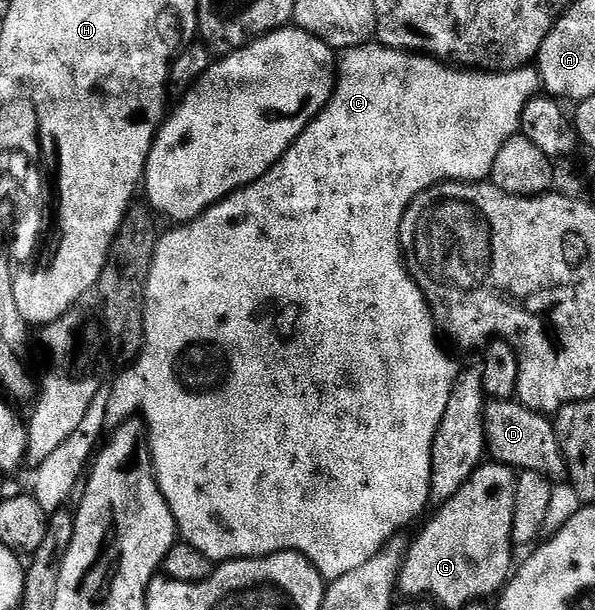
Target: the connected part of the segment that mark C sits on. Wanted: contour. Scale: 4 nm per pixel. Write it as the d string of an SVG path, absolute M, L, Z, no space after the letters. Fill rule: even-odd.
M367 43L367 44L364 44L364 45L358 45L358 46L357 46L357 47L355 47L355 48L354 48L354 49L348 49L348 50L345 50L345 52L343 52L343 53L342 53L342 54L341 54L341 57L340 57L340 60L339 60L339 61L338 61L338 62L337 62L337 65L336 65L336 80L335 80L335 82L334 82L334 93L333 93L333 94L332 94L332 96L331 96L331 97L330 97L330 101L329 101L329 103L327 103L327 104L326 104L326 105L325 105L325 107L324 107L324 108L322 108L322 110L320 110L320 111L319 111L319 113L318 113L318 116L317 116L317 117L315 117L315 118L314 118L314 120L313 120L313 121L311 121L311 122L310 122L310 126L308 126L308 128L306 128L306 129L305 129L305 131L304 131L304 132L303 132L303 133L302 133L302 134L300 134L300 135L299 135L299 136L298 136L298 137L297 137L297 139L295 139L295 140L294 140L294 141L293 141L293 142L292 142L292 143L291 143L291 144L290 144L290 150L288 150L288 152L287 152L287 153L286 153L286 154L285 154L285 155L283 155L283 157L281 157L281 159L279 159L279 160L278 160L278 162L276 162L276 164L275 164L275 165L274 165L274 166L272 166L272 167L271 167L271 169L270 169L270 170L269 170L269 171L268 171L268 172L266 172L266 174L264 174L264 176L262 176L262 178L260 178L260 179L259 179L259 181L253 181L253 182L252 182L252 183L251 183L251 184L250 184L250 185L245 185L245 186L244 186L244 187L243 187L243 188L242 188L242 189L238 189L238 190L237 190L237 191L235 191L235 192L234 192L234 193L229 193L229 194L228 194L228 195L227 195L227 196L226 196L226 198L225 198L225 199L224 199L224 200L222 200L222 201L217 201L217 202L216 202L216 203L215 203L215 204L214 204L214 205L212 205L212 206L210 206L210 208L209 208L209 209L207 209L207 210L206 210L206 212L205 212L205 213L203 213L203 214L202 214L202 216L201 216L201 217L198 217L198 218L196 218L196 220L194 220L194 221L192 221L192 222L189 222L189 223L182 223L182 224L179 224L179 225L178 225L178 226L177 226L177 227L170 227L170 230L168 230L168 231L167 231L167 233L166 233L166 230L165 230L165 232L163 232L163 233L162 233L162 234L161 234L161 236L159 236L159 239L158 239L158 243L157 243L157 245L156 245L156 251L155 251L155 252L154 252L154 258L153 258L153 259L152 259L152 267L151 267L151 268L150 268L150 270L149 270L149 271L148 271L148 283L147 283L147 284L146 284L146 310L145 310L145 311L144 311L144 325L143 325L143 343L142 343L142 350L140 350L140 352L139 352L139 355L138 355L138 358L137 358L137 359L136 359L136 360L135 360L135 361L134 361L134 363L133 363L133 364L131 364L131 365L130 365L130 366L129 366L129 367L126 367L126 368L123 368L123 369L122 369L122 370L121 370L121 371L123 371L123 373L122 373L122 374L120 374L120 375L119 375L119 377L118 377L118 378L116 378L116 379L115 379L115 380L114 380L114 379L113 379L113 381L112 381L112 384L111 384L111 399L109 399L109 401L108 401L108 407L107 407L107 419L106 419L106 424L107 424L107 426L110 426L110 427L117 427L117 426L119 426L119 425L121 425L121 424L122 424L122 422L124 422L124 421L129 421L129 420L131 420L131 418L133 418L133 417L134 417L134 416L135 416L135 414L137 414L137 413L134 413L134 412L136 412L136 411L137 411L137 409L139 409L139 411L140 411L140 412L142 412L142 414L140 414L140 417L141 417L141 420L142 420L142 421L143 421L143 422L144 422L144 424L145 424L145 426L146 426L146 431L147 431L147 434L148 434L148 448L149 448L149 450L150 450L150 459L151 459L151 461L153 461L153 462L154 462L154 478L155 478L155 479L157 479L157 480L158 480L158 486L159 486L159 487L160 487L160 491L161 491L161 492L162 492L162 494L163 494L163 495L164 495L164 499L165 499L165 500L166 500L166 502L167 502L167 503L168 503L168 507L169 507L169 508L170 508L170 510L171 510L171 511L172 511L172 515L173 515L173 516L174 516L174 523L175 523L175 526L176 526L176 529L177 529L177 532L178 532L178 533L179 533L179 534L180 534L180 537L181 537L181 540L182 540L182 541L183 541L183 542L185 542L185 544L188 544L188 545L191 545L191 546L192 546L192 547L196 547L196 551L204 551L204 555L208 555L208 556L209 556L209 557L210 557L210 559L211 559L211 561L213 561L213 562L215 562L215 563L221 563L221 562L223 562L223 561L233 561L233 560L235 560L235 559L237 559L237 558L239 558L239 557L266 557L266 556L268 556L268 555L269 555L269 553L299 553L299 554L300 554L300 555L304 555L304 556L305 556L305 557L307 557L307 558L308 558L308 560L309 560L309 561L310 561L310 562L311 562L311 563L312 563L312 564L313 564L313 565L314 565L314 569L315 569L315 571L317 571L317 572L318 572L318 573L319 573L319 575L321 575L321 576L322 576L322 578L323 578L323 579L325 579L325 580L326 580L326 581L327 581L327 582L331 582L331 581L335 581L335 580L336 580L336 579L340 579L340 575L348 575L348 571L356 571L356 567L360 567L360 566L362 566L362 565L363 565L363 564L364 564L364 563L368 563L368 559L372 559L372 558L373 558L373 557L374 557L374 556L375 556L375 555L376 555L376 554L377 554L377 553L378 553L378 552L380 552L380 550L381 550L381 549L383 549L383 547L385 547L385 545L386 545L386 544L387 544L387 543L389 543L389 541L391 541L391 540L392 540L392 539L393 539L393 537L396 537L396 536L399 536L399 534L401 534L401 533L402 533L402 532L403 532L403 531L406 531L406 530L402 530L402 529L406 529L406 528L408 528L408 527L409 527L409 525L410 525L410 524L412 524L412 523L413 523L413 521L414 521L414 520L416 520L416 519L417 519L417 517L418 517L418 516L420 516L420 515L421 515L421 513L422 513L422 512L424 512L424 511L425 511L425 509L426 509L426 504L428 504L428 503L429 503L429 504L431 504L431 501L432 501L432 498L431 498L431 495L430 495L430 476L431 476L431 475L432 475L432 443L433 443L433 442L434 442L434 440L435 440L435 439L436 439L436 431L437 431L437 430L438 430L438 428L439 428L439 427L440 427L440 419L444 419L444 407L448 407L448 395L452 395L452 387L453 387L453 386L454 386L454 379L455 379L455 377L457 377L457 376L458 376L458 374L459 374L459 372L460 372L460 369L459 369L459 366L457 366L457 367L456 367L456 366L454 366L454 361L453 361L453 359L452 359L452 358L450 358L450 357L449 357L449 355L448 355L448 354L446 354L446 353L445 353L445 351L444 351L444 350L442 350L442 345L441 345L441 343L440 343L440 342L438 342L438 337L439 337L439 334L438 334L438 333L437 333L437 332L436 332L436 326L435 326L435 324L434 324L434 312L433 312L433 311L431 311L431 310L430 310L430 305L429 305L429 304L428 304L428 303L427 303L427 302L426 302L426 296L424 296L424 294L422 294L422 292L421 292L421 291L420 291L420 287L419 287L419 286L418 286L418 284L417 284L417 283L415 283L415 281L414 281L414 278L413 278L413 277L411 277L411 275L410 275L410 270L409 270L409 269L407 269L407 267L406 267L406 262L405 262L405 260L404 260L404 258L403 258L403 256L402 256L402 241L401 241L401 240L400 240L400 239L399 239L399 237L398 237L398 232L399 232L399 231L400 231L400 227L401 227L401 226L402 226L402 220L403 220L403 219L404 219L404 215L405 215L405 214L406 214L406 209L407 209L407 207L408 207L408 206L409 206L409 205L410 205L410 204L411 204L411 203L412 203L412 202L414 202L414 200L415 200L415 199L416 199L416 198L417 198L417 197L418 197L418 196L419 196L419 195L420 195L420 194L421 194L421 193L423 193L423 192L424 192L424 191L428 191L428 190L429 190L429 189L432 189L432 188L434 188L434 186L435 186L435 185L440 185L440 184L443 184L443 183L482 183L482 182L485 182L485 181L486 181L486 180L487 180L487 178L489 178L489 176L490 176L490 173L491 173L491 172L492 172L492 171L493 171L493 164L494 164L494 163L496 163L496 155L497 155L497 152L498 152L498 151L500 151L500 149L501 149L501 148L504 148L504 147L506 147L506 144L507 144L507 143L508 143L508 141L509 141L509 139L510 139L510 137L513 137L513 136L514 136L514 135L515 135L515 134L517 134L517 133L518 133L518 132L519 132L519 125L520 125L520 123L521 123L521 113L522 113L522 112L523 112L523 111L524 111L524 109L525 109L525 105L526 105L526 104L528 104L528 103L529 103L529 101L530 101L530 100L532 100L532 99L533 99L533 98L534 98L534 97L537 97L537 96L539 96L539 93L540 93L540 78L539 78L539 76L538 76L538 70L537 70L537 68L534 68L534 67L523 67L523 68L520 68L520 69L509 69L509 70L508 70L508 72L506 72L506 73L487 73L487 72L485 72L485 71L463 71L463 70L462 70L462 69L461 69L461 68L458 68L458 67L451 67L451 66L449 66L449 65L447 65L447 64L445 64L445 63L443 63L443 62L441 62L441 61L439 61L439 60L437 60L437 59L435 59L435 58L433 58L433 57L431 57L431 56L429 56L429 55L423 55L423 54L421 54L421 53L415 53L415 52L413 52L413 51L407 51L407 50L404 50L404 49L390 49L390 48L389 48L389 47L387 47L387 45L383 45L383 44L381 44L381 43Z

